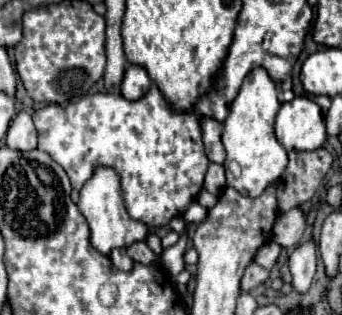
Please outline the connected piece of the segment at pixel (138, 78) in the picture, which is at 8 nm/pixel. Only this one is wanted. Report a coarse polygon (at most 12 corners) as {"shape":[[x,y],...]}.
{"shape":[[138,65],[124,73],[120,93],[138,101],[148,93],[152,81]]}

